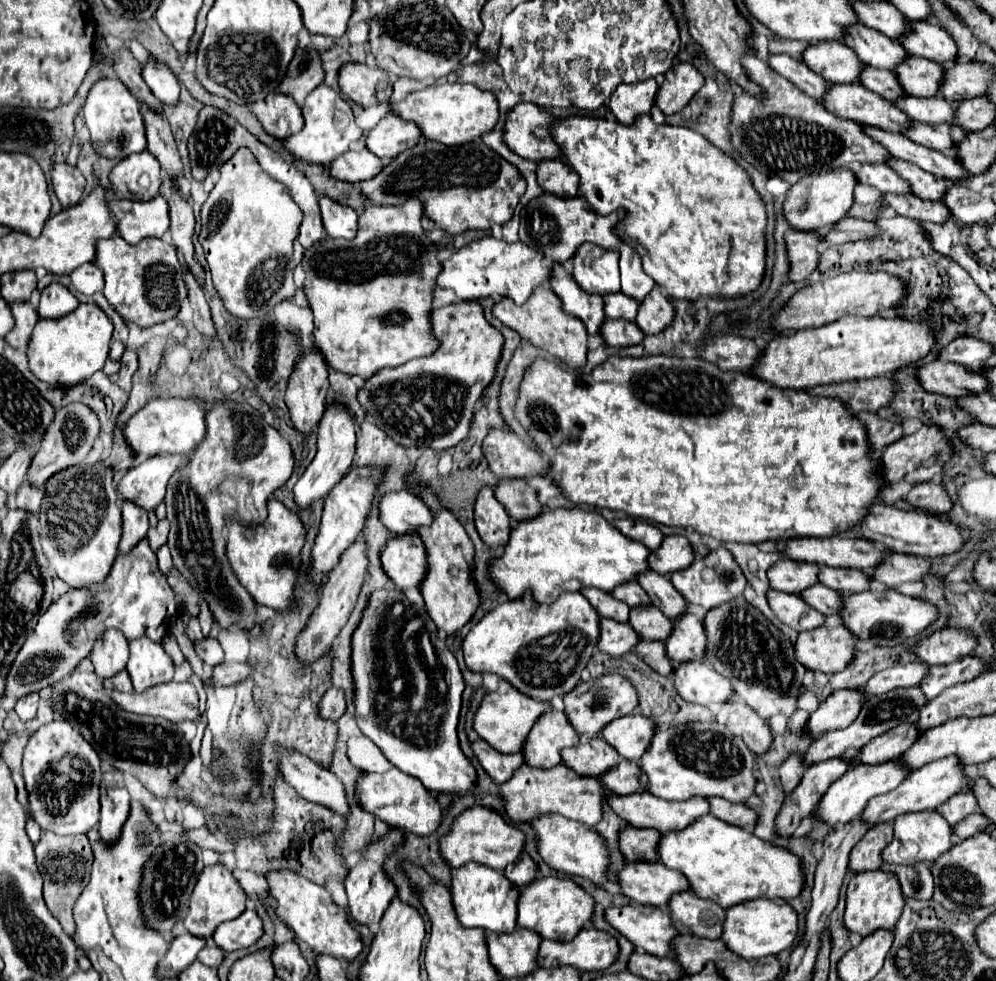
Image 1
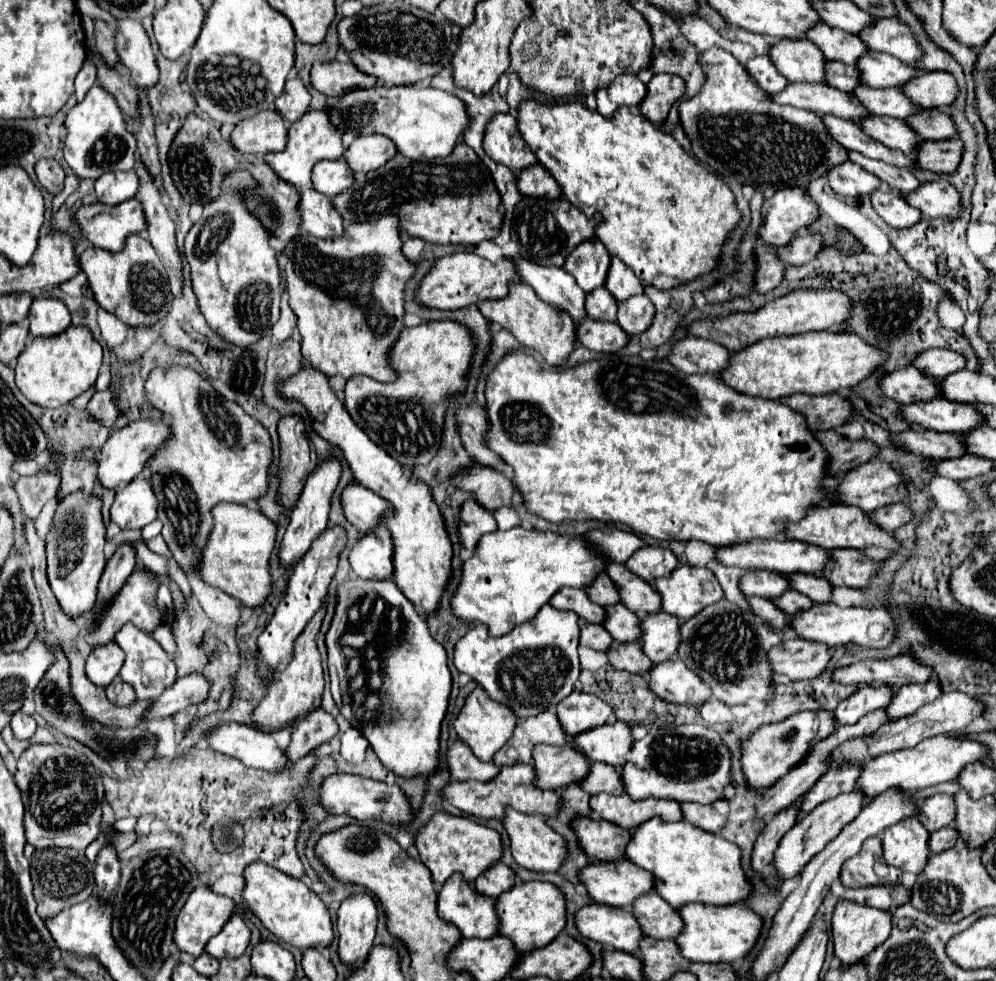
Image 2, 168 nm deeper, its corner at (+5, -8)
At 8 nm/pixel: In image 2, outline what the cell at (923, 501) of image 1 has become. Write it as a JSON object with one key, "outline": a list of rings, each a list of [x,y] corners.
{"outline":[[[891,504],[891,506],[885,506],[885,508],[879,508],[871,514],[871,518],[883,526],[887,532],[893,532],[895,528],[907,524],[913,520],[913,512],[909,510],[909,506],[905,504]]]}

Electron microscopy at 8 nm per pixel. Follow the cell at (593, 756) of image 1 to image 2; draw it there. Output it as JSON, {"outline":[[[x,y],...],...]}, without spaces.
{"outline":[[[539,744],[533,750],[533,760],[535,760],[535,768],[537,768],[537,780],[541,780],[541,788],[551,788],[551,790],[559,790],[565,788],[569,784],[577,784],[581,782],[587,774],[589,774],[589,760],[587,756],[577,750],[575,746],[567,744],[567,746],[545,746]]]}

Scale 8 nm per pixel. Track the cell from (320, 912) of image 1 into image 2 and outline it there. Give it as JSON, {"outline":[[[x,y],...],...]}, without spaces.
{"outline":[[[255,862],[251,866],[245,868],[245,892],[243,892],[243,898],[247,900],[247,904],[251,906],[251,910],[255,912],[255,916],[261,920],[261,924],[273,932],[279,940],[291,944],[291,946],[297,946],[301,950],[305,948],[317,948],[319,944],[321,946],[329,946],[333,942],[333,922],[331,922],[331,916],[329,916],[329,910],[327,906],[297,878],[291,878],[287,874],[283,874],[281,870],[273,868],[273,866],[267,866],[267,864],[261,864],[261,862]]]}

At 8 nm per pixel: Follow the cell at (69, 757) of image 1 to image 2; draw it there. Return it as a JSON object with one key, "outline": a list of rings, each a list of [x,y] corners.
{"outline":[[[33,744],[17,762],[15,782],[23,794],[23,826],[31,846],[85,850],[101,834],[103,782],[85,754],[63,744]]]}

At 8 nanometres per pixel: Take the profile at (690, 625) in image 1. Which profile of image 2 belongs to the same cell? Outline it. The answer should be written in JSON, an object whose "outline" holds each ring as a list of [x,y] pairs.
{"outline":[[[667,612],[649,614],[643,618],[641,628],[643,628],[641,646],[645,654],[653,660],[653,664],[661,664],[677,656],[681,644],[681,632],[679,632],[681,624],[677,616],[671,616]]]}

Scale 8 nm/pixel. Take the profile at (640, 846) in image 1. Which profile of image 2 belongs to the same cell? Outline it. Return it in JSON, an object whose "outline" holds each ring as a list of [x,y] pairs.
{"outline":[[[577,818],[573,828],[591,860],[615,862],[625,858],[625,848],[631,840],[629,830],[601,818]]]}

